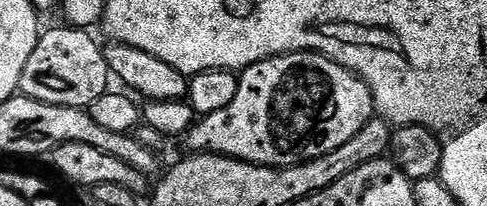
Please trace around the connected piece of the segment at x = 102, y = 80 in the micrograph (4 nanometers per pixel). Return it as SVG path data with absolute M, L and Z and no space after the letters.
M61 27L39 35L36 50L32 50L24 65L24 74L20 74L21 95L52 106L89 109L90 104L103 96L112 84L103 45L98 45L89 31Z

